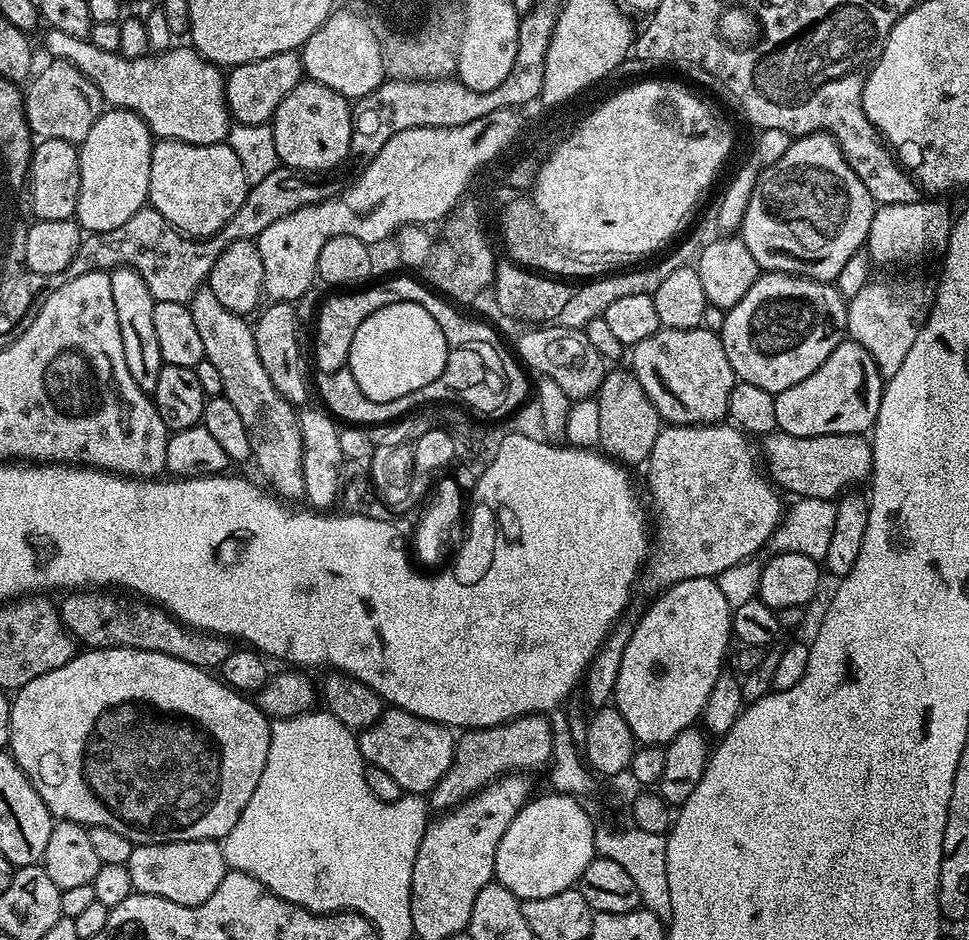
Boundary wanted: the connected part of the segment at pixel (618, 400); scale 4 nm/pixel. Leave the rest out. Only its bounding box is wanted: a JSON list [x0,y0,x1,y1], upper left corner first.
[594,369,664,466]

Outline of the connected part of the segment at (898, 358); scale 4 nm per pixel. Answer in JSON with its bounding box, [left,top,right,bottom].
[847,276,933,378]

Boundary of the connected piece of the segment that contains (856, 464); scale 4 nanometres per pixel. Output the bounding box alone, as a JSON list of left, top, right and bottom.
[762,430,872,501]

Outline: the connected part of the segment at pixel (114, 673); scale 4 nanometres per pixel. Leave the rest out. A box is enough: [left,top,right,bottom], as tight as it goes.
[8,648,272,846]

